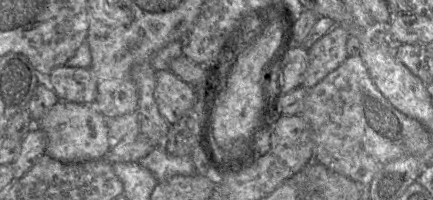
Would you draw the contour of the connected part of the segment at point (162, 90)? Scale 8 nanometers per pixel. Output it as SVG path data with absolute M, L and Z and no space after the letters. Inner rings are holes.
M170 70L155 72L154 98L162 117L170 124L177 122L193 107L194 87L177 77Z

